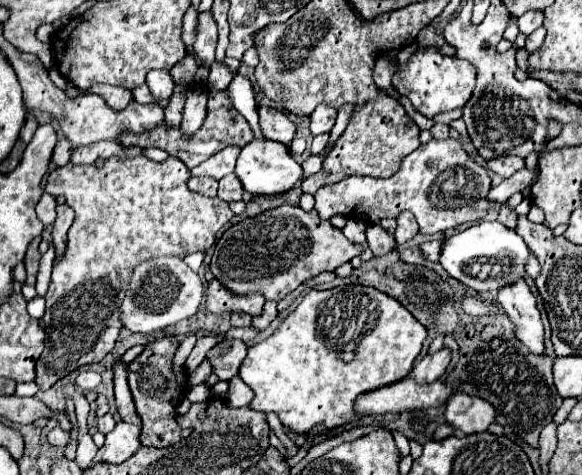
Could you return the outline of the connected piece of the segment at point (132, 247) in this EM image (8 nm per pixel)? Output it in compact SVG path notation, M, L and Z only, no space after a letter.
M145 156L137 158L109 158L103 168L95 166L75 166L67 164L55 168L49 178L45 192L63 194L67 204L75 210L75 220L69 230L69 242L65 256L55 258L49 292L45 294L47 310L43 316L45 328L45 350L37 360L37 386L41 390L51 388L57 380L67 376L79 366L87 366L105 358L115 346L121 332L121 300L129 288L133 268L157 256L179 256L185 258L193 252L205 252L217 240L217 232L231 222L235 216L227 202L219 198L209 198L195 194L187 188L189 168L177 160L169 158L165 162L153 162Z

